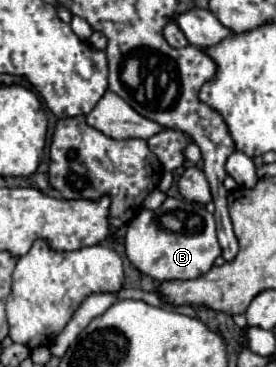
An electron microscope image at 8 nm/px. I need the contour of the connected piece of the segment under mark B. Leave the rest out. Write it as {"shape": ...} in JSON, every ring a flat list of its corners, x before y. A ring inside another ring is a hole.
{"shape":[[167,197,157,211,143,209,127,227,125,235,125,253,129,261,145,275,157,281,175,281,175,279,197,279,205,275,217,257,223,255,223,249,217,241,217,229,213,215,201,203,189,203,183,199],[163,213,173,213,183,221,181,231,169,231,161,225,159,217]]}

